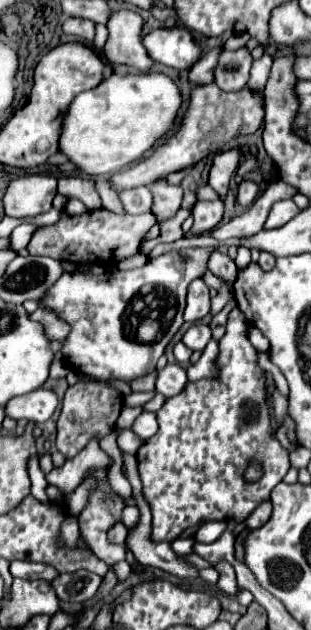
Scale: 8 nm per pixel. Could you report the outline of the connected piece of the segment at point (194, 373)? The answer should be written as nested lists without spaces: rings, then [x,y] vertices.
[[[211,338],[209,340],[209,344],[207,344],[207,348],[203,350],[203,354],[201,354],[201,358],[199,358],[199,362],[195,362],[195,364],[191,364],[189,368],[187,368],[187,378],[191,380],[191,382],[195,382],[195,380],[201,380],[201,378],[211,378],[211,376],[215,376],[215,358],[217,358],[217,340],[215,338]]]

